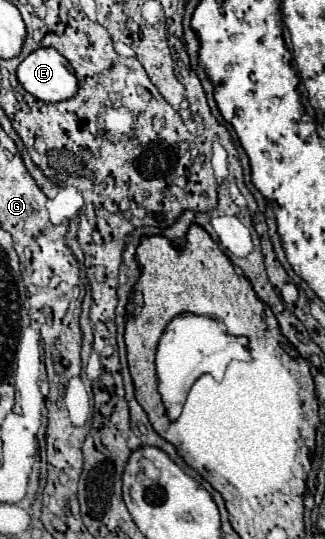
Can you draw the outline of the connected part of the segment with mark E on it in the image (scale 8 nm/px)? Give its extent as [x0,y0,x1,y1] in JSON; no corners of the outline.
[17,48,79,102]

